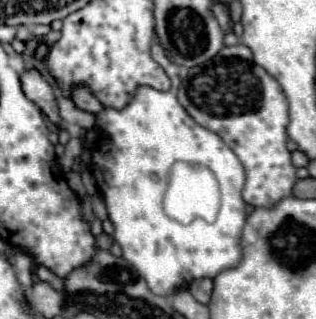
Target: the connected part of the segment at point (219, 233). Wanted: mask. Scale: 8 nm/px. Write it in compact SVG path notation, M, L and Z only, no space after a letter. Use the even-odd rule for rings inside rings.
M160 45L152 47L152 59L160 65L166 67L166 75L172 81L172 87L168 91L156 91L152 87L138 87L132 103L124 109L104 109L98 113L96 127L102 135L108 135L108 141L102 139L96 143L92 149L92 165L90 169L94 171L96 185L106 201L108 217L114 223L114 241L122 247L124 259L140 271L144 281L148 283L148 289L160 297L170 297L174 291L188 287L192 281L210 277L214 279L220 271L226 271L228 267L236 267L240 261L240 227L244 225L246 219L246 203L242 199L242 189L244 189L244 169L232 149L212 131L200 127L186 111L180 107L176 99L176 91L180 87L180 77L178 77L178 67L166 57L164 49ZM174 163L188 163L192 167L206 167L214 173L220 189L218 197L218 209L214 217L208 215L208 219L196 219L190 221L188 225L178 223L176 219L168 217L164 207L162 207L162 197L168 189L170 181L170 171Z

